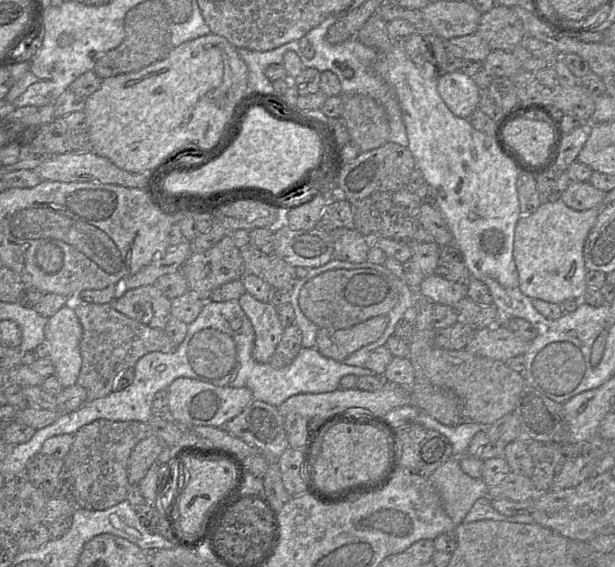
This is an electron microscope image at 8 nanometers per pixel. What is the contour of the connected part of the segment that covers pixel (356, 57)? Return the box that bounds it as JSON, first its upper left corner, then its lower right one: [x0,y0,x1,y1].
[301,16,408,147]

